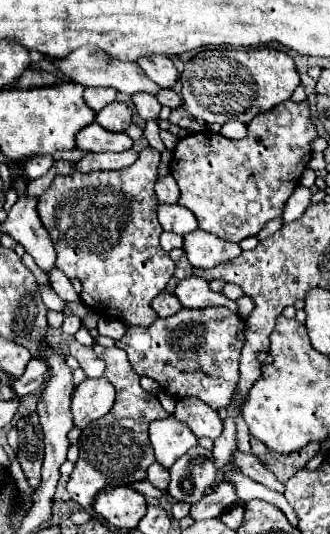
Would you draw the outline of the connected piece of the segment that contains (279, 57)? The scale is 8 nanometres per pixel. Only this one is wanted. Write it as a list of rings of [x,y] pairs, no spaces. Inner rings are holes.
[[[204,49],[196,53],[180,75],[182,109],[206,123],[248,123],[254,115],[288,101],[300,85],[290,55],[276,49]]]

